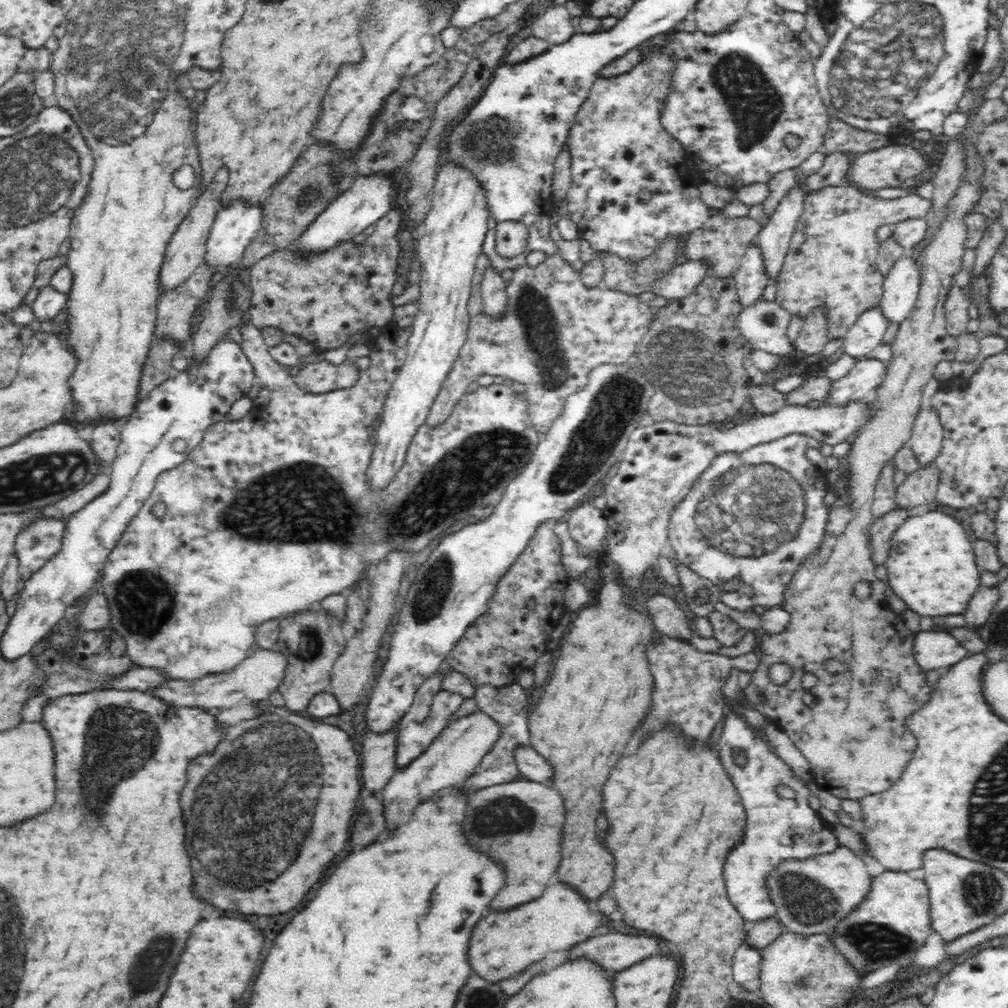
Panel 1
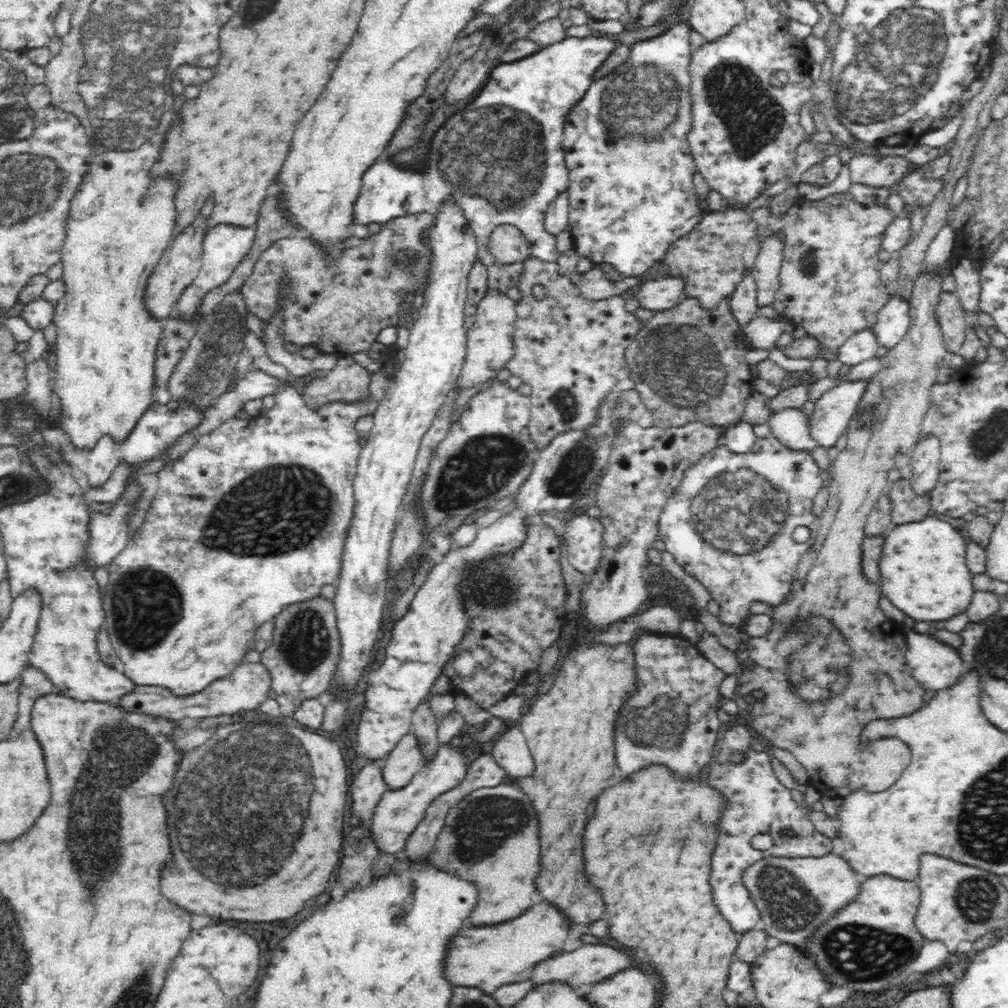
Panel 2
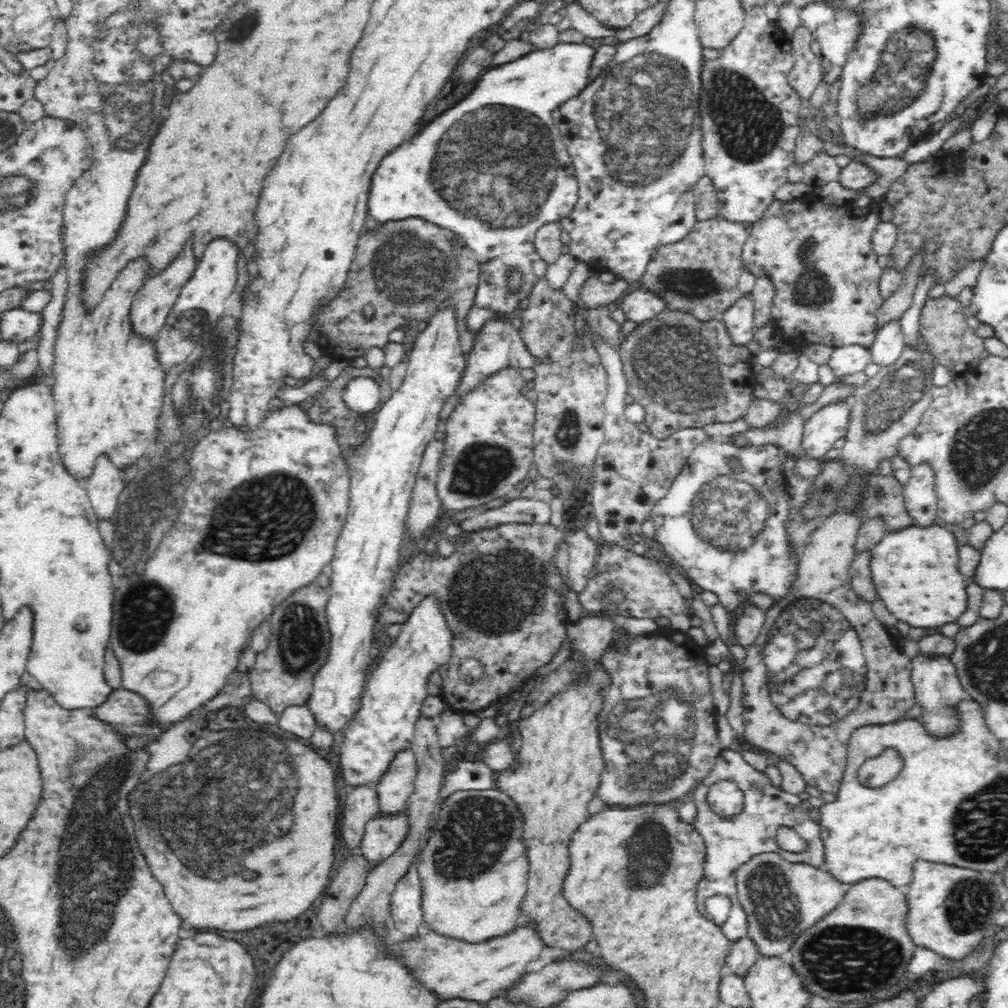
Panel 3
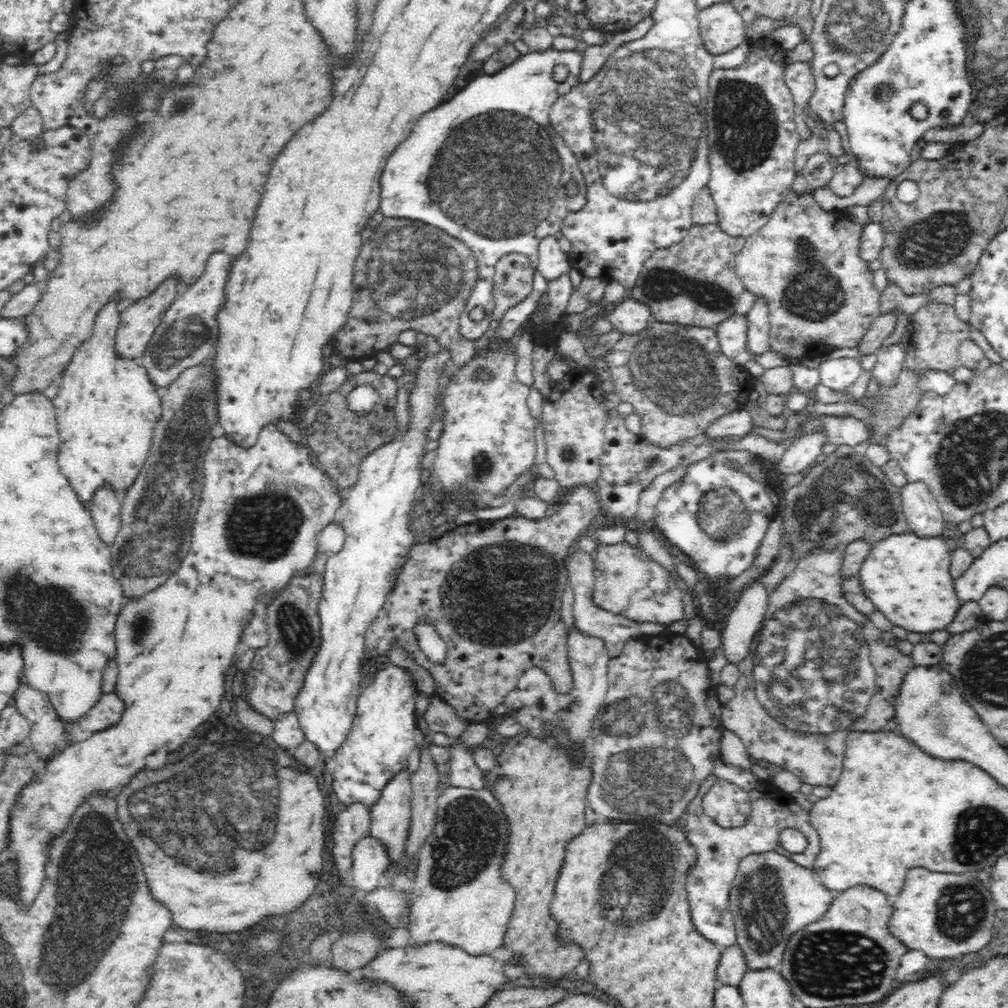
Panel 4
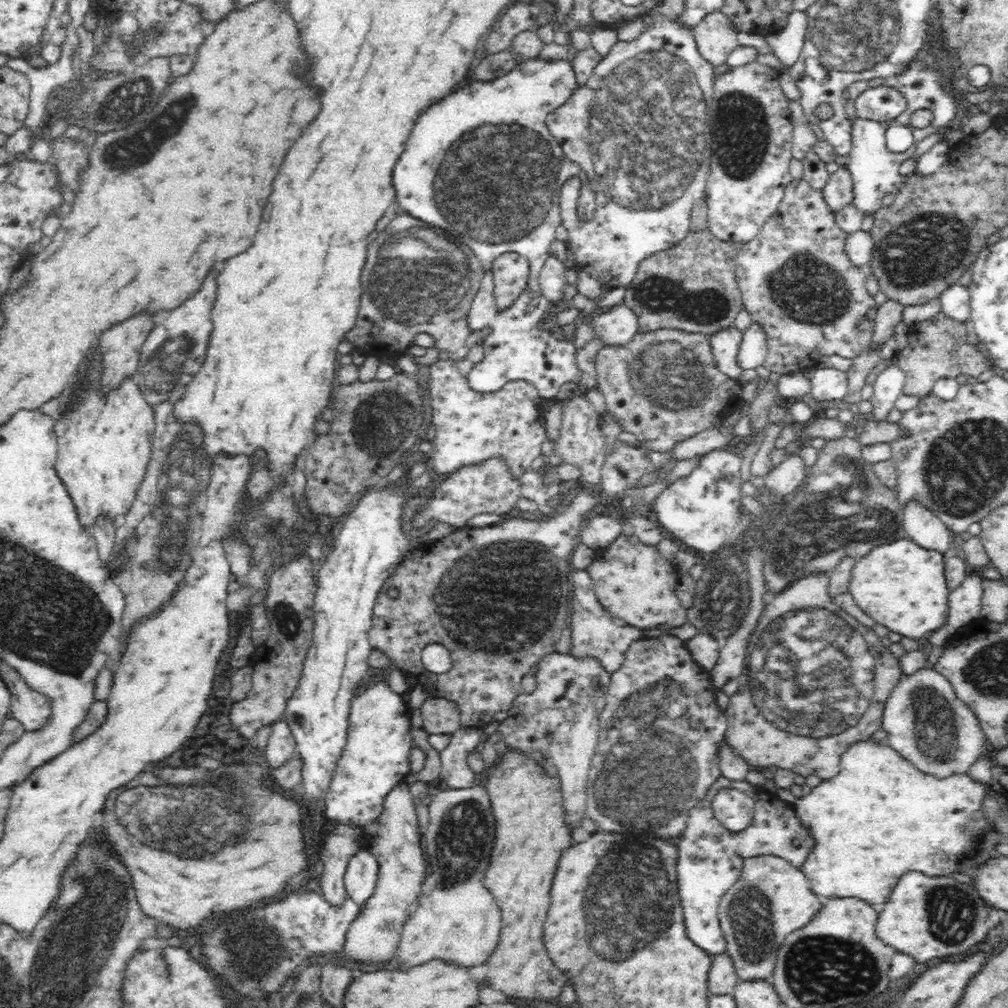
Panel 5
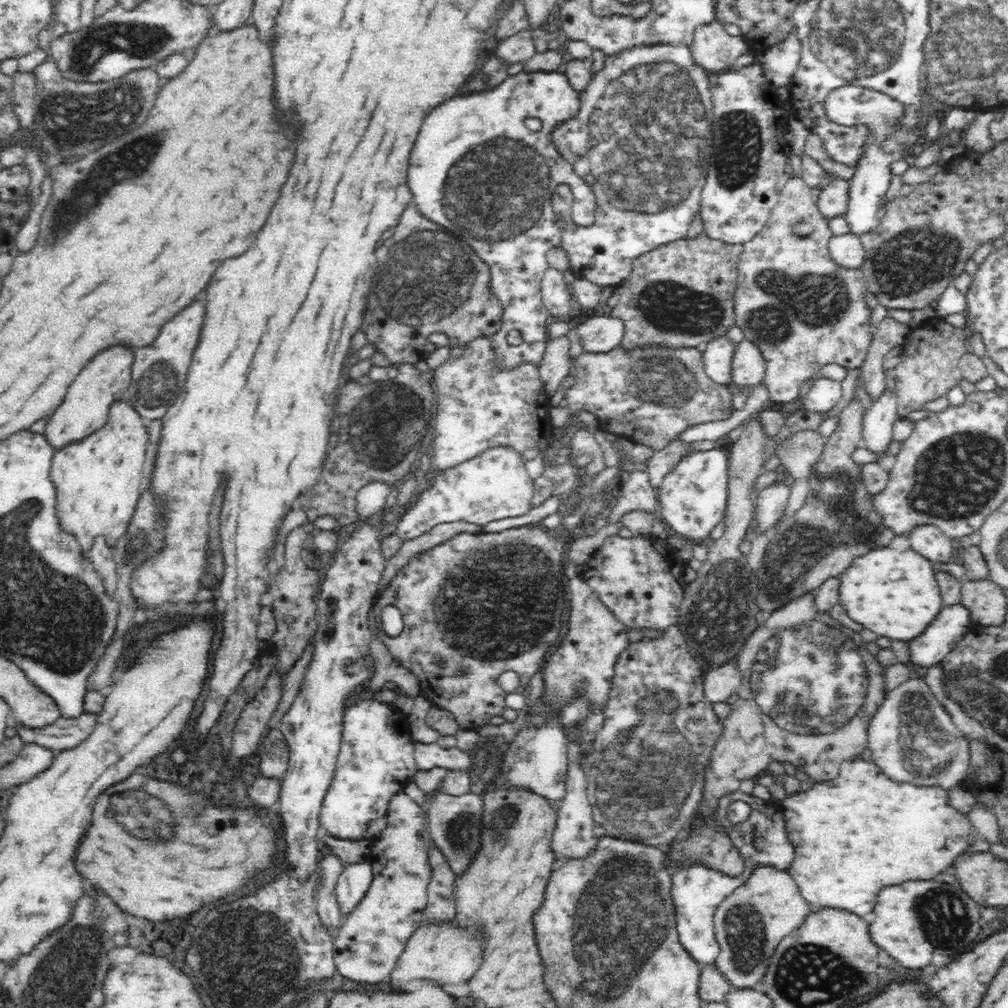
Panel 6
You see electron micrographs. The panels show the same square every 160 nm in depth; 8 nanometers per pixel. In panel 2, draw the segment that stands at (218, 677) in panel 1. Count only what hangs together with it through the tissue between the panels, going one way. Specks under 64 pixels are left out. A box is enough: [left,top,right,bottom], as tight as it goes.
[117,660,272,721]

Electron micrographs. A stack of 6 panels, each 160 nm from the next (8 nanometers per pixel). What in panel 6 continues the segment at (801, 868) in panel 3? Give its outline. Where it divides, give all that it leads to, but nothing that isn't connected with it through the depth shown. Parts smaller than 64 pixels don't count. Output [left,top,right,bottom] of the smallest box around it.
[713,863,812,988]

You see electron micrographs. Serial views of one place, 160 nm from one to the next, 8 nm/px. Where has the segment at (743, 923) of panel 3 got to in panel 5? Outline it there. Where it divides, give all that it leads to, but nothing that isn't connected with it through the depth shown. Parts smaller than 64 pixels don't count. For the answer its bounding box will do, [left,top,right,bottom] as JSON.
[678,775,816,955]

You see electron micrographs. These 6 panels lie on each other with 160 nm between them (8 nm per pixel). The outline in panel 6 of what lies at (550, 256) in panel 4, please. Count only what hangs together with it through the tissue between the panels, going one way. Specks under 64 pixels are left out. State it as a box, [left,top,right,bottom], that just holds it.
[541,267,572,318]

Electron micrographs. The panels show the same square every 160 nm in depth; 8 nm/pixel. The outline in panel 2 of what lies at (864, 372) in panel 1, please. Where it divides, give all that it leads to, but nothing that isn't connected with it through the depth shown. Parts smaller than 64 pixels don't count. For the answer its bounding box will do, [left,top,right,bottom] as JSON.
[807,380,868,447]

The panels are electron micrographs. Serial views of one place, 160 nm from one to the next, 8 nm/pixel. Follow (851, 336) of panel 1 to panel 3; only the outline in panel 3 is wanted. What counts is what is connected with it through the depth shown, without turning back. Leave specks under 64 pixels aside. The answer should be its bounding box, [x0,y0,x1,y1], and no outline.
[828,344,873,378]

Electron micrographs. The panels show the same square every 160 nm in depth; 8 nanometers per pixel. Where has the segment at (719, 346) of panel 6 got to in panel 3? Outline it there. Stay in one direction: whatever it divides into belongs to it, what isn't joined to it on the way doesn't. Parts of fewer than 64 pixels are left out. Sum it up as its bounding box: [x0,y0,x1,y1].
[722,293,754,345]

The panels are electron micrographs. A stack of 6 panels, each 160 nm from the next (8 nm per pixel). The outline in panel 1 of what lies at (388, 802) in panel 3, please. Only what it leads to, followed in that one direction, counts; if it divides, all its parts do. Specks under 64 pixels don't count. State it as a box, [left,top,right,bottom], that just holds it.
[396,689,465,767]

